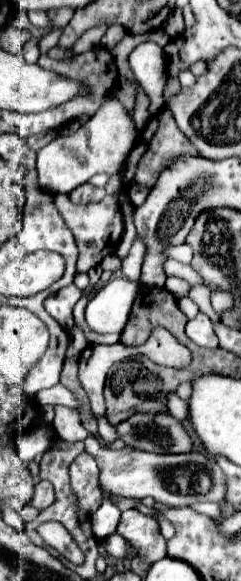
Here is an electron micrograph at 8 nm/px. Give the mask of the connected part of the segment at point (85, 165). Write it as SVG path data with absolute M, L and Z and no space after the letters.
M112 98L100 106L100 110L72 136L56 136L44 148L38 150L38 182L50 194L72 192L86 184L94 174L118 174L134 146L134 122L124 106Z

